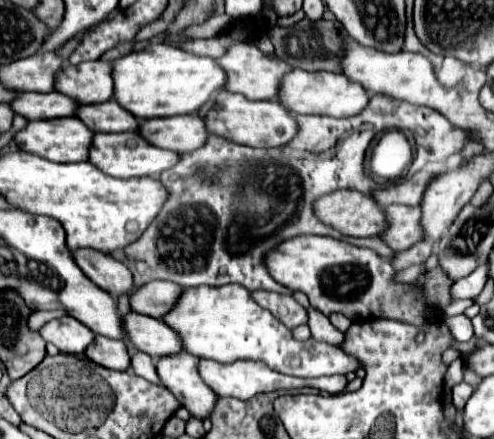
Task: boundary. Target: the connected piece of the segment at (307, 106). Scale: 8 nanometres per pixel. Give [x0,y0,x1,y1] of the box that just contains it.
[278,68,368,118]

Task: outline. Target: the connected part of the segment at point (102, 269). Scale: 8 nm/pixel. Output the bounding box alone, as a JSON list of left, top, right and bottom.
[72,248,134,296]

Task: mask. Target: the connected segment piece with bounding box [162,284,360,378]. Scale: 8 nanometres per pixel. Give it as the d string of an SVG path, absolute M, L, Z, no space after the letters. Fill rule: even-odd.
M226 284L218 288L184 288L176 300L176 306L162 316L162 322L176 330L182 340L182 348L198 358L210 358L216 362L236 362L240 358L262 360L272 370L298 378L348 374L360 368L360 362L344 354L338 346L330 346L314 338L308 338L306 342L294 340L292 332L284 328L268 310L260 308L244 286Z

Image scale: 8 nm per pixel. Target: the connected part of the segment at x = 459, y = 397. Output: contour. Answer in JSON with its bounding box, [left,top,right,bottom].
[452,382,474,408]

